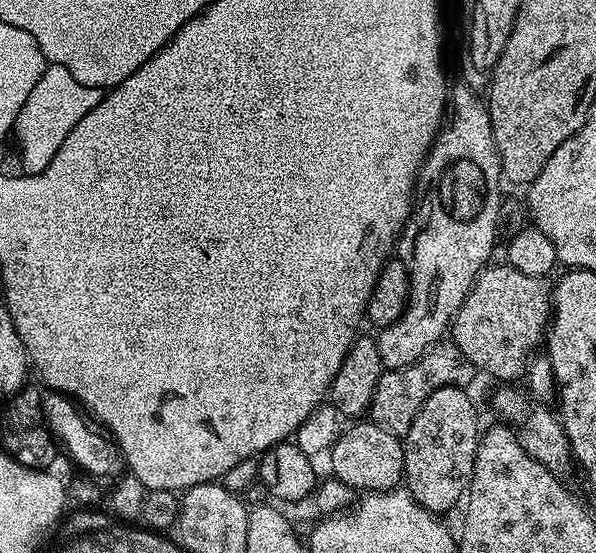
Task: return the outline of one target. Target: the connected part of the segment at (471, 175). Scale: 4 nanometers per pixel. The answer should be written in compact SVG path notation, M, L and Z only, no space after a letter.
M462 83L456 85L456 89L454 86L449 97L453 106L449 120L440 128L439 136L432 145L423 168L419 170L411 215L407 218L407 225L400 233L397 242L398 260L403 261L409 271L411 297L407 301L407 309L401 315L401 319L397 319L389 327L378 330L375 337L384 370L409 367L417 363L421 355L428 353L437 341L444 340L456 311L461 307L461 303L465 303L469 291L475 285L476 277L492 260L491 248L497 244L495 224L497 207L501 200L501 192L499 193L501 170L499 152L491 134L491 114L488 106L484 102L482 105L475 98L478 96L466 85Z

